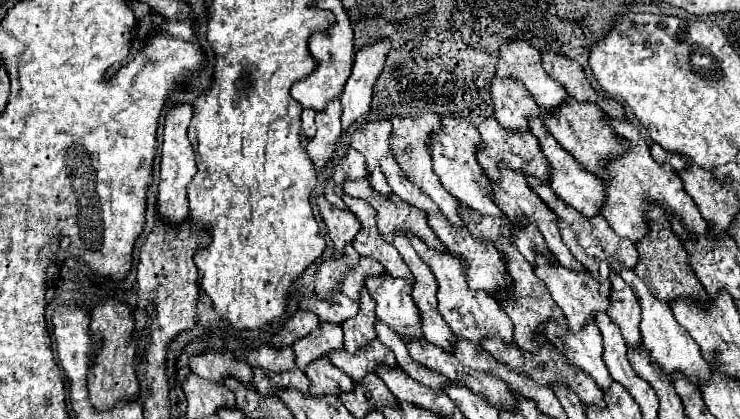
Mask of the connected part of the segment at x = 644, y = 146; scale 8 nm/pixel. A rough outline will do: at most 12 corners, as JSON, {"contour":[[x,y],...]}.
{"contour":[[630,119],[610,129],[630,145],[602,179],[604,209],[620,237],[648,231],[656,203],[704,235],[706,221],[678,173],[652,159]]}

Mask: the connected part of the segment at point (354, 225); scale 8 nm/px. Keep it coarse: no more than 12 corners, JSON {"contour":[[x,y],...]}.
{"contour":[[318,195],[326,233],[334,255],[360,231],[360,221],[350,211],[330,205]]}

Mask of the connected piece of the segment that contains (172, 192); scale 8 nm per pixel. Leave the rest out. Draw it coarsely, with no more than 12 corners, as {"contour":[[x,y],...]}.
{"contour":[[192,105],[166,113],[158,209],[188,215],[186,185],[196,175],[186,137]]}

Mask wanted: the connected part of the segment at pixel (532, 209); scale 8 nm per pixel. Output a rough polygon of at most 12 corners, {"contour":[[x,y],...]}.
{"contour":[[500,163],[490,182],[502,213],[516,211],[544,235],[560,265],[582,273],[558,231],[558,219],[526,177]]}

